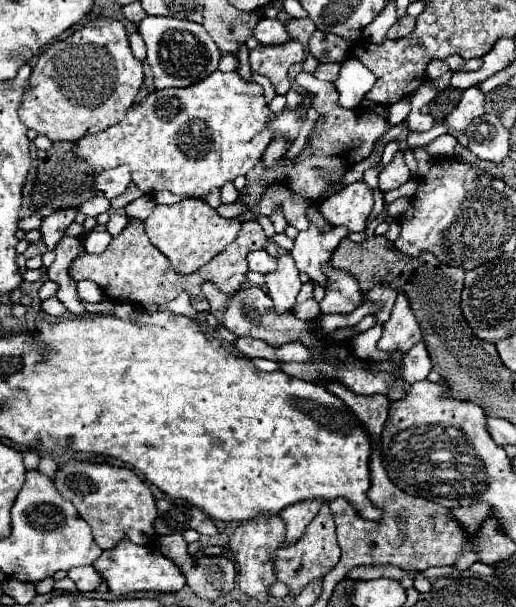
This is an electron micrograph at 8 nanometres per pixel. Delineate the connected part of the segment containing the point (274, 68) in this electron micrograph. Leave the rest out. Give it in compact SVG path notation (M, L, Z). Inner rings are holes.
M290 39L282 45L276 45L276 47L258 45L256 49L250 49L252 73L268 77L278 95L286 95L290 89L288 67L292 63L302 63L304 59L306 59L304 45L296 39Z

